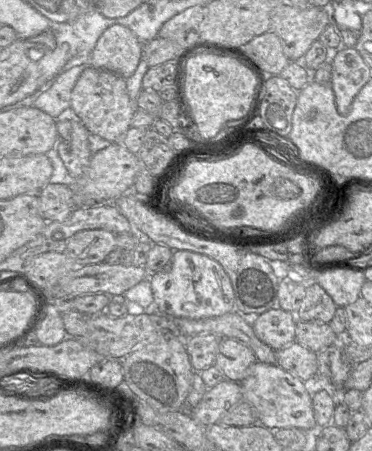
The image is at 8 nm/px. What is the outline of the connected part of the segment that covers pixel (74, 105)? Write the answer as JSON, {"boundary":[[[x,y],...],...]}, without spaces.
{"boundary":[[[87,67],[79,76],[71,92],[70,111],[97,141],[119,142],[131,127],[137,107],[126,87],[126,79],[113,72]]]}

